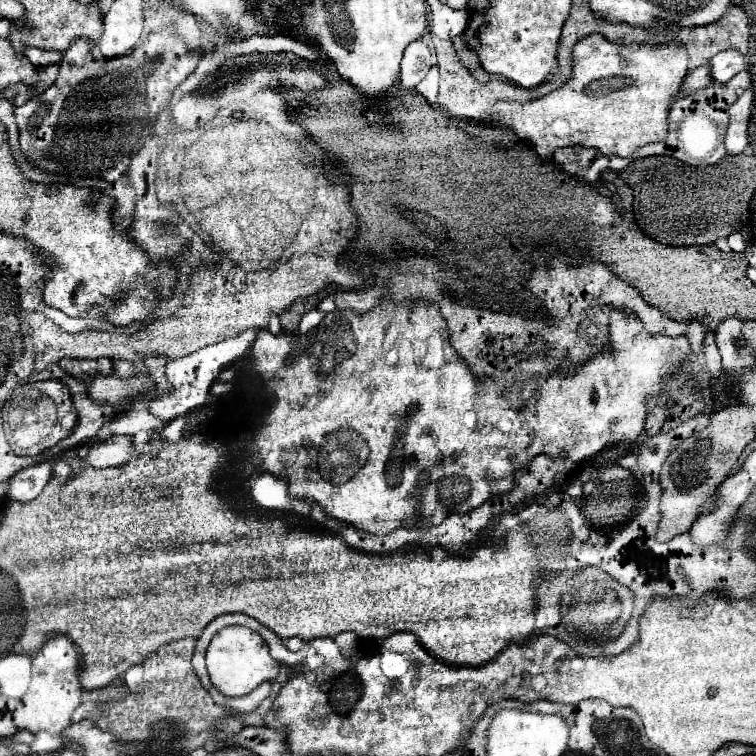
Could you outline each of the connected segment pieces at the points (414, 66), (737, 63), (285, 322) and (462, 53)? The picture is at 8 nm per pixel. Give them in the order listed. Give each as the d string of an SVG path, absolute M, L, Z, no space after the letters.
M422 40L412 43L402 59L402 87L408 91L416 91L416 85L426 77L428 69L432 67L430 49Z
M726 49L710 59L710 77L718 83L728 83L744 67L744 57L736 49Z
M308 299L308 301L296 301L290 309L286 309L282 315L280 315L280 323L282 323L282 329L286 329L288 333L296 333L298 329L298 323L302 319L302 315L314 307L314 299Z
M464 36L455 37L452 41L460 61L470 71L470 74L476 79L486 79L486 81L480 82L487 82L489 75L481 67L477 54L469 48L464 40Z

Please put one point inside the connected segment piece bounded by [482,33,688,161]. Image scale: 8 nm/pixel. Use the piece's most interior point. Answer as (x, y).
(617, 99)

